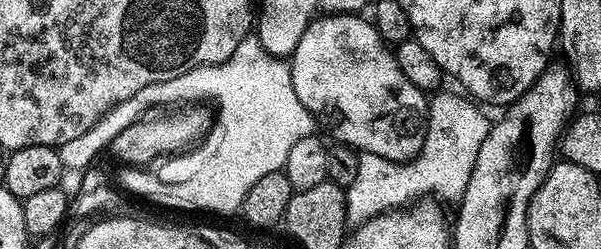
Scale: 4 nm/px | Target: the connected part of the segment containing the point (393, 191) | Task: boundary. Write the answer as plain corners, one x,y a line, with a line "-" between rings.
445,91
429,100
424,145
415,159
397,163
367,151
359,154
360,166
356,172
356,181
352,181
352,185
346,188
347,224
367,223
372,217
430,194
444,201
461,200
468,185
468,177
472,177
472,169
476,165
476,153
480,153
480,145
484,145
484,137
488,137
492,123
486,120
484,112
477,111
482,109
475,106
465,94
453,95

